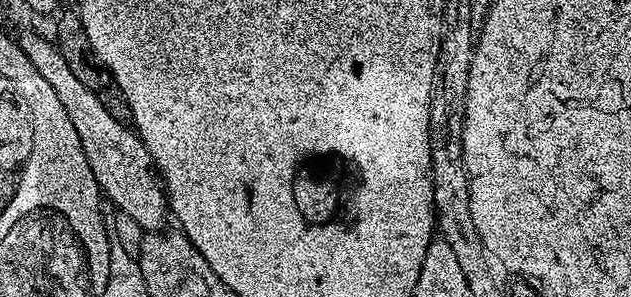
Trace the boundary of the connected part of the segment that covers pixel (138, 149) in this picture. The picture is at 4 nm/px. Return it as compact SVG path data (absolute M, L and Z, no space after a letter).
M28 32L19 38L19 44L35 64L35 72L47 80L49 90L59 96L59 104L67 111L68 118L75 132L79 132L79 144L83 144L83 156L87 156L89 172L101 189L102 195L114 202L116 209L136 219L138 225L154 227L160 231L167 219L167 195L165 187L158 175L145 143L126 123L115 120L103 104L99 104L99 96L87 88L71 72L67 60L57 51L50 39L36 32Z

